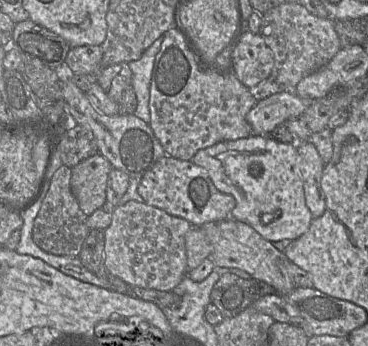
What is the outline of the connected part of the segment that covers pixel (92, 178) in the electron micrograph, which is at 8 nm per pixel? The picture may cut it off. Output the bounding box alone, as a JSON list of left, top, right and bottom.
[71,153,112,215]

